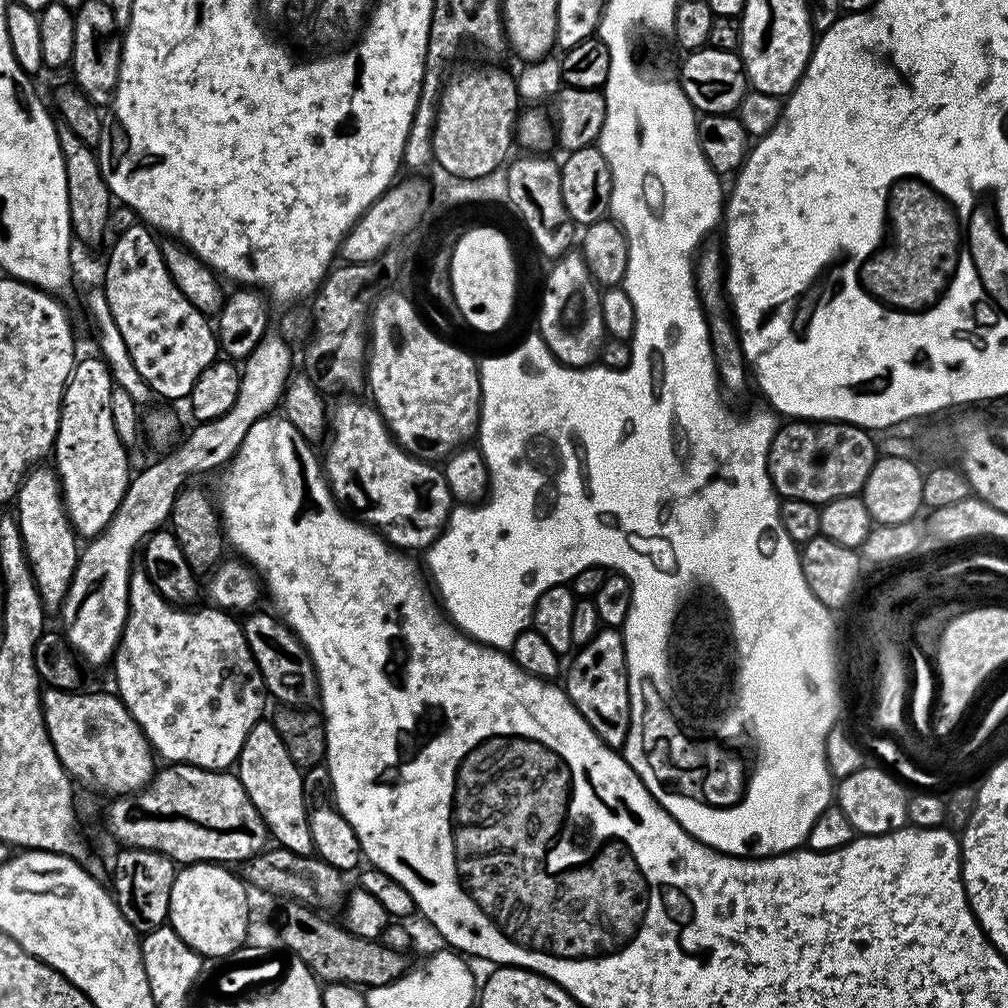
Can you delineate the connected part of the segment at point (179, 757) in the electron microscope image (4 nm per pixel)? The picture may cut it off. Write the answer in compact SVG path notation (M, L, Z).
M140 570L133 571L128 581L128 617L124 632L120 635L120 647L116 649L116 688L125 709L131 713L136 725L144 731L153 753L164 762L192 764L195 768L228 770L239 761L240 751L250 730L265 715L263 683L244 684L240 688L240 704L216 704L224 692L228 675L237 668L242 675L253 675L254 661L248 649L243 627L235 624L227 611L215 606L187 612L175 608L169 597L163 596L155 583Z

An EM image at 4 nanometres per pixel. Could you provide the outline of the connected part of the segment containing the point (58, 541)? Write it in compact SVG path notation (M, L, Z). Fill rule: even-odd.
M33 467L25 475L18 489L15 511L18 513L24 550L28 554L28 565L32 568L36 589L40 591L45 609L52 610L52 608L59 609L68 594L68 585L71 584L72 575L76 572L78 544L76 548L77 533L68 518L66 504L62 499L61 481L55 471L52 473L50 469L40 467Z

